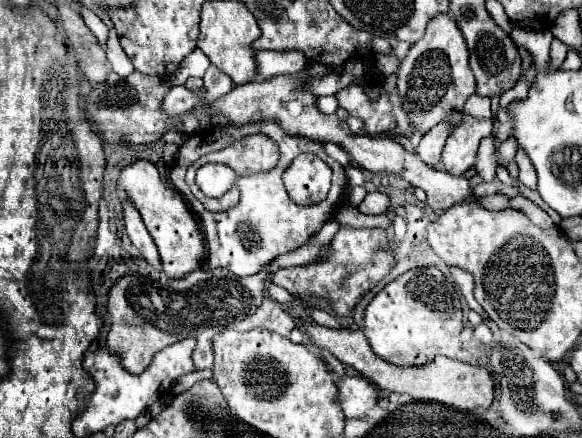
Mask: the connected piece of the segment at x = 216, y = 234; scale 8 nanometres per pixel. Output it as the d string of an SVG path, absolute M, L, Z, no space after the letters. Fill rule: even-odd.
M254 123L250 127L242 127L242 131L234 131L234 127L220 127L220 129L218 127L208 127L204 131L198 131L198 135L194 135L194 137L190 135L190 139L178 151L176 163L174 163L172 171L170 171L170 179L176 185L176 189L190 201L190 207L198 215L198 221L200 221L200 227L202 227L202 233L204 233L204 243L206 243L206 249L208 249L206 251L206 265L208 265L208 269L224 267L230 273L238 275L238 277L254 275L254 273L258 273L260 265L270 263L278 255L290 253L294 249L298 249L300 245L304 245L314 233L320 231L322 223L328 221L330 209L334 207L334 203L340 199L340 195L344 193L344 189L348 185L346 177L344 177L344 167L324 153L322 143L310 141L310 139L300 139L300 137L290 137L274 123ZM254 133L264 133L272 141L278 143L278 147L280 147L278 167L272 173L268 173L268 175L240 177L240 175L236 175L234 169L230 169L228 165L222 165L222 163L206 163L206 165L202 165L198 169L198 173L196 173L196 185L200 187L200 191L206 197L222 197L232 187L240 189L240 203L236 207L232 207L232 209L224 211L224 213L210 213L210 211L206 211L202 207L202 203L190 193L190 189L184 183L184 175L186 175L188 165L192 165L202 155L210 153L212 151L210 147L228 147L232 141L244 139L246 135L254 135ZM302 153L318 155L334 171L332 187L330 187L328 197L322 203L308 205L308 207L302 207L302 205L298 207L290 199L290 195L288 195L288 191L286 191L286 187L282 183L282 175L284 175L286 167L290 167L290 163ZM298 223L300 223L300 233L298 233Z

